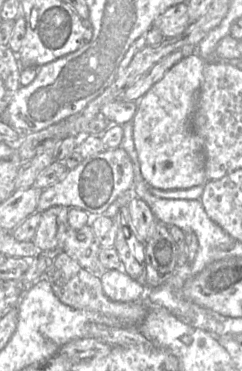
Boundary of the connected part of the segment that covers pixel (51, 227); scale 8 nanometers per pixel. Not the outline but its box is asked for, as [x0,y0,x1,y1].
[32,206,68,250]

